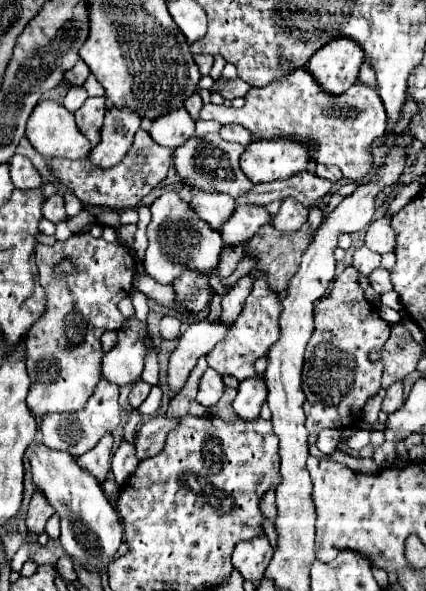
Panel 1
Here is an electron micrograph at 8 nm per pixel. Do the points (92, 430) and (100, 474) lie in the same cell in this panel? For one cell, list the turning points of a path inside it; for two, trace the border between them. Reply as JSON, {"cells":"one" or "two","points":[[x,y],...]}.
{"cells":"two","points":[[77,458],[79,456],[84,455],[84,453],[91,451],[100,442],[100,439],[102,439],[102,437],[106,433],[113,434]]}

